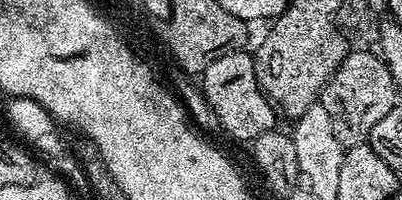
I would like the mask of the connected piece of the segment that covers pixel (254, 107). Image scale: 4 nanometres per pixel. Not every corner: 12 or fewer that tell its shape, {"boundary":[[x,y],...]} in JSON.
{"boundary":[[247,49],[214,60],[204,98],[244,144],[274,126]]}

